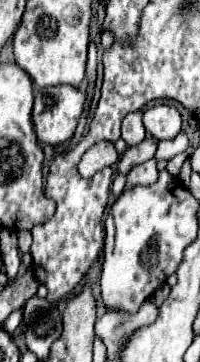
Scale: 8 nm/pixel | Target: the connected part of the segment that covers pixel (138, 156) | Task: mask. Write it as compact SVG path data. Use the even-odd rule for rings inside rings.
M152 137L144 139L144 141L142 141L140 145L136 145L136 147L128 147L128 149L124 151L124 155L120 157L120 161L116 163L116 173L118 173L118 175L128 175L128 171L130 171L132 167L136 167L136 165L140 165L140 163L152 159L154 153L156 153L156 151L154 151L156 147L158 147L158 141L152 139Z

